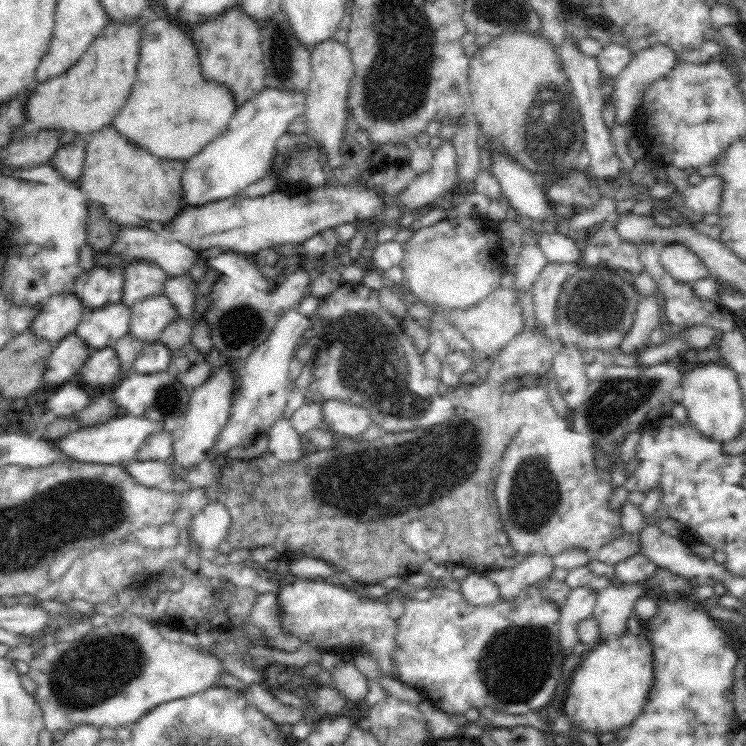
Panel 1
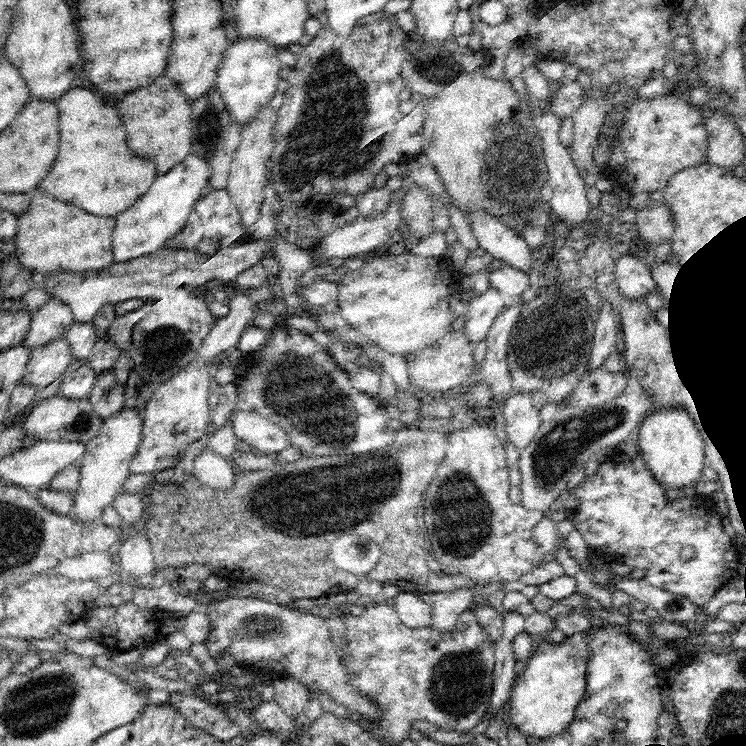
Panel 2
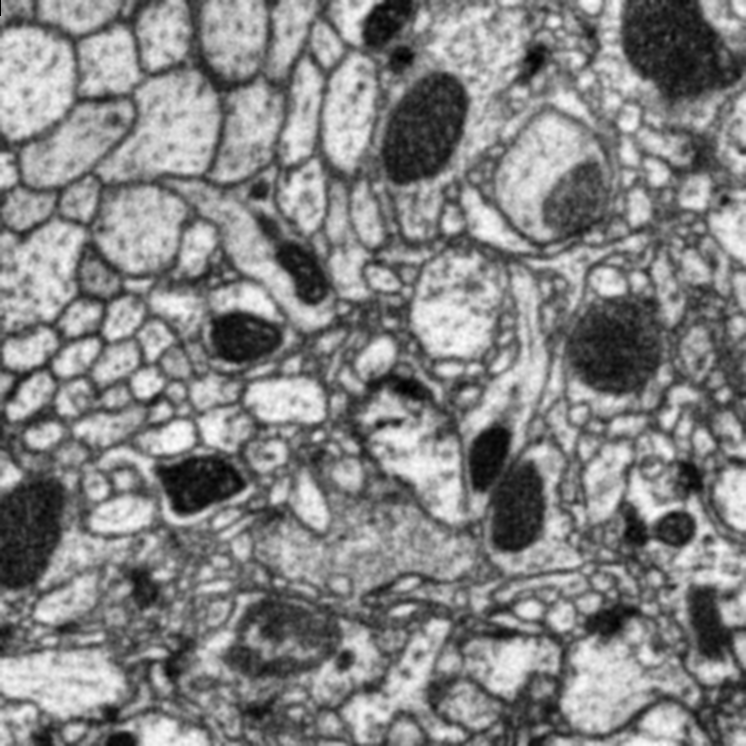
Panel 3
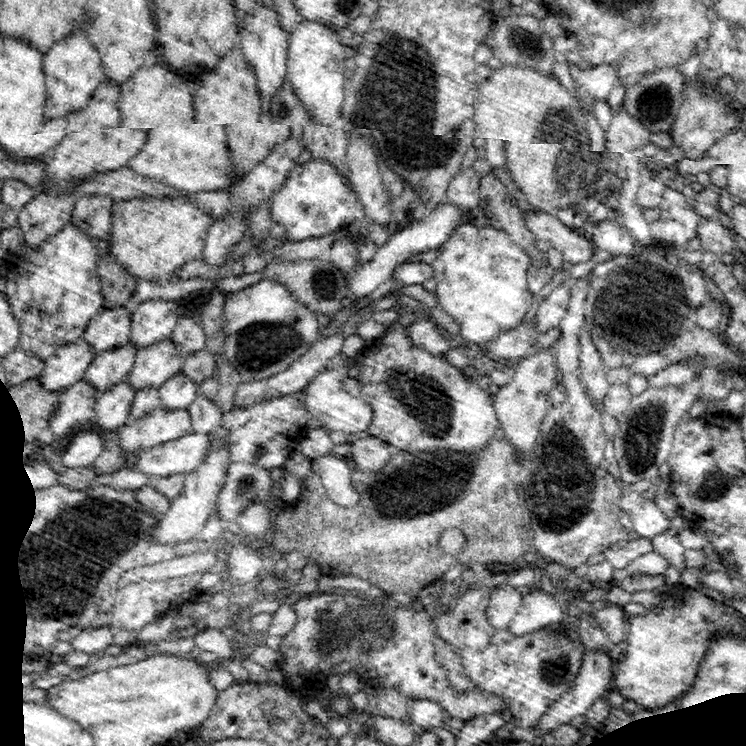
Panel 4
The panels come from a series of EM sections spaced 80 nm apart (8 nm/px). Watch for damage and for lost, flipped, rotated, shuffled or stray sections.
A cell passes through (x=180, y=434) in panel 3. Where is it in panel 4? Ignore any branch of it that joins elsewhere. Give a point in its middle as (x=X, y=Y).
(x=185, y=455)

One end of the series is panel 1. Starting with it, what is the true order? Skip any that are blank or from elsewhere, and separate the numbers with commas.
1, 2, 4, 3

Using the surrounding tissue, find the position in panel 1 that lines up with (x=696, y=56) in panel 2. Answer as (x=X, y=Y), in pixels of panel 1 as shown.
(x=731, y=26)

